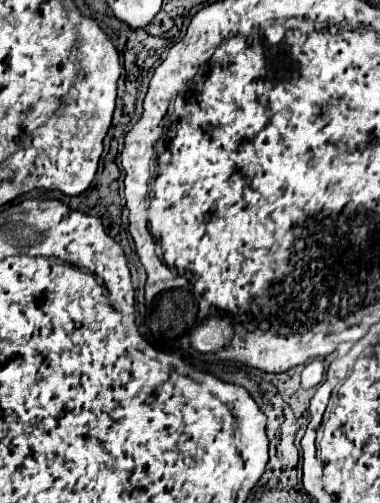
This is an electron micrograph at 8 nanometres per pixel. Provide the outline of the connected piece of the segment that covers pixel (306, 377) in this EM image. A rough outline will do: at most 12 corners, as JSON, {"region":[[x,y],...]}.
{"region":[[307,363],[301,373],[301,387],[309,389],[323,381],[323,363]]}

